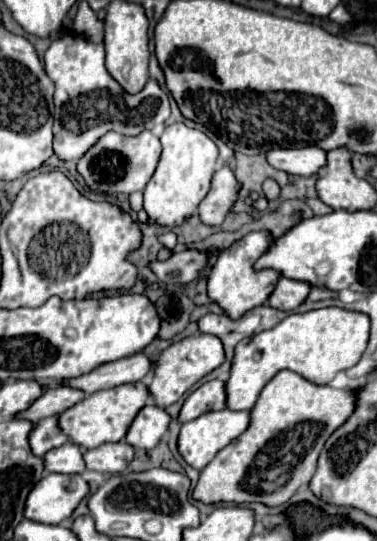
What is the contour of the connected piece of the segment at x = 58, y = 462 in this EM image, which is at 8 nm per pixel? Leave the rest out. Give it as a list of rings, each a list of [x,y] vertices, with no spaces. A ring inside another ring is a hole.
[[[67,442],[45,454],[45,470],[59,474],[81,474],[85,470],[81,446]]]

